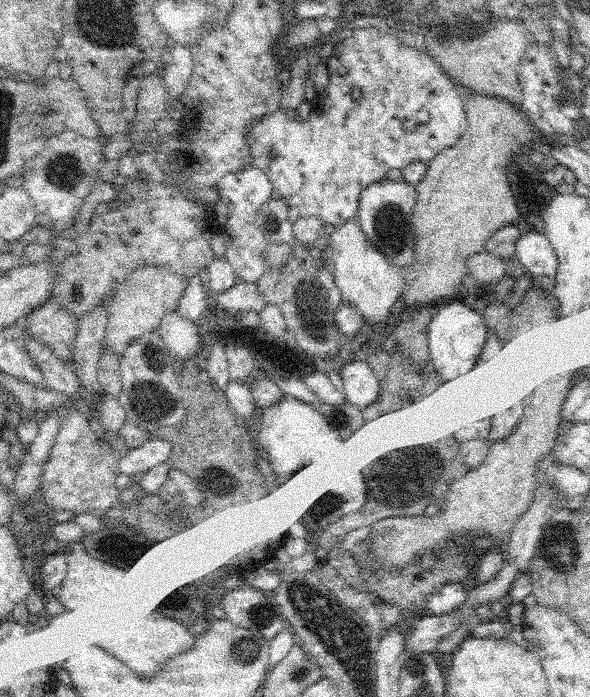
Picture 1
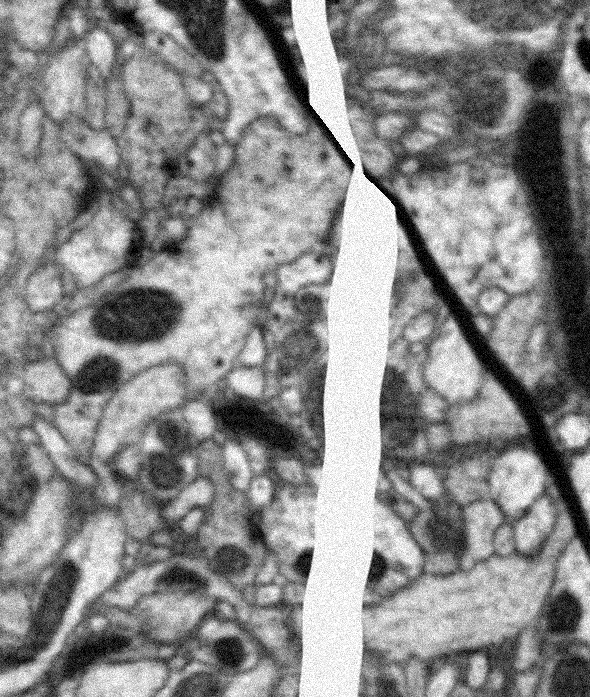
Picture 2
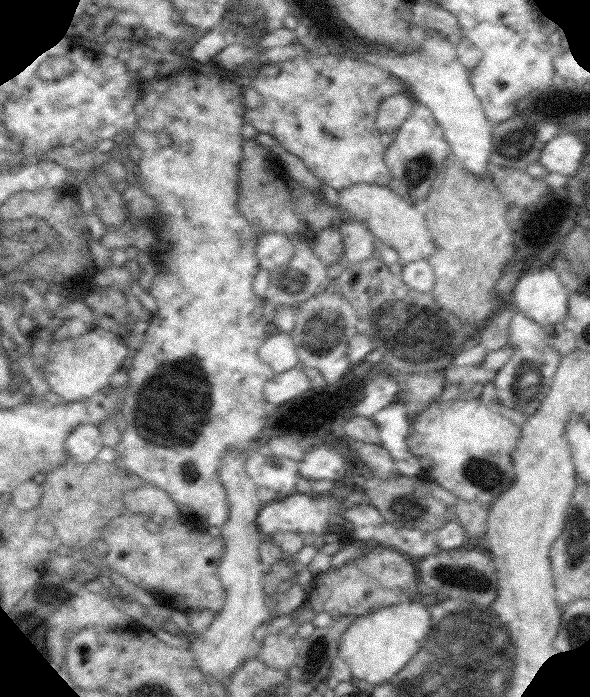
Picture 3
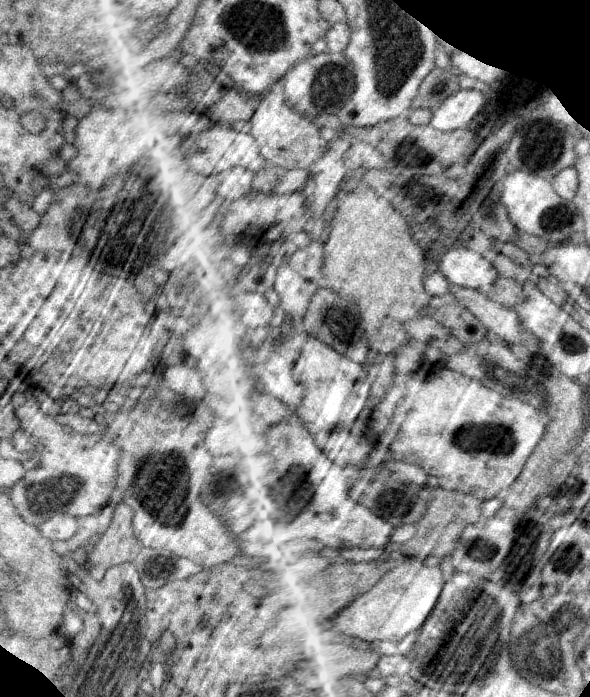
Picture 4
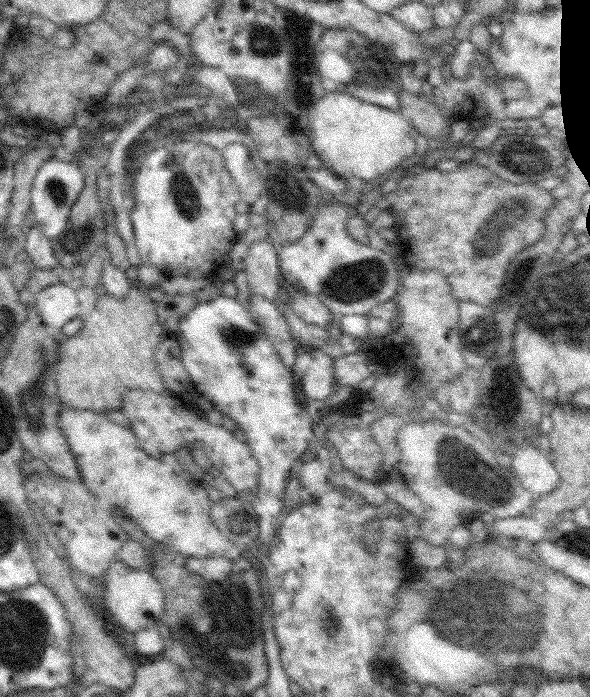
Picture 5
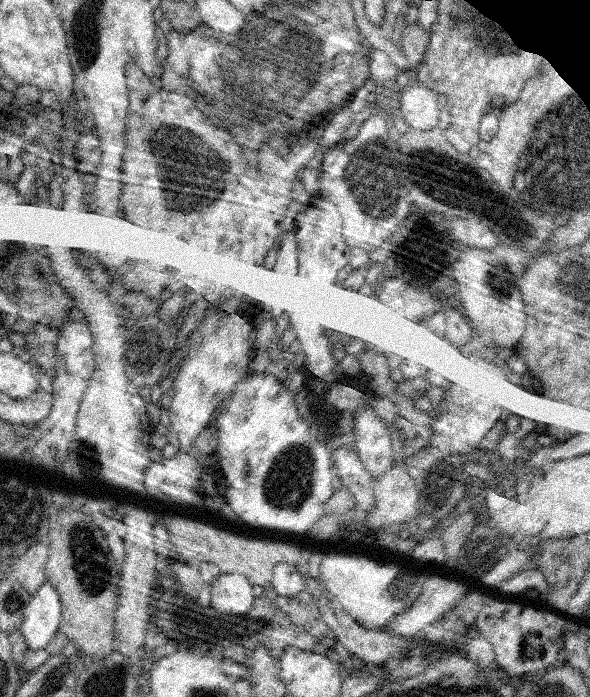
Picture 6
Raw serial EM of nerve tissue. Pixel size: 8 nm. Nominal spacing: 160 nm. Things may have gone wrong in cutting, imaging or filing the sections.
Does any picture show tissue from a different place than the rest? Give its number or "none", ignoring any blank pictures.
none

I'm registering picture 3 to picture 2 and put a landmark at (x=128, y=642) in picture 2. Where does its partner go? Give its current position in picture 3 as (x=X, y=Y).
(x=359, y=606)

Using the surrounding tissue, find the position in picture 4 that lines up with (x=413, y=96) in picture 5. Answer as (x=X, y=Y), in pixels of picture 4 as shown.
(x=399, y=665)

